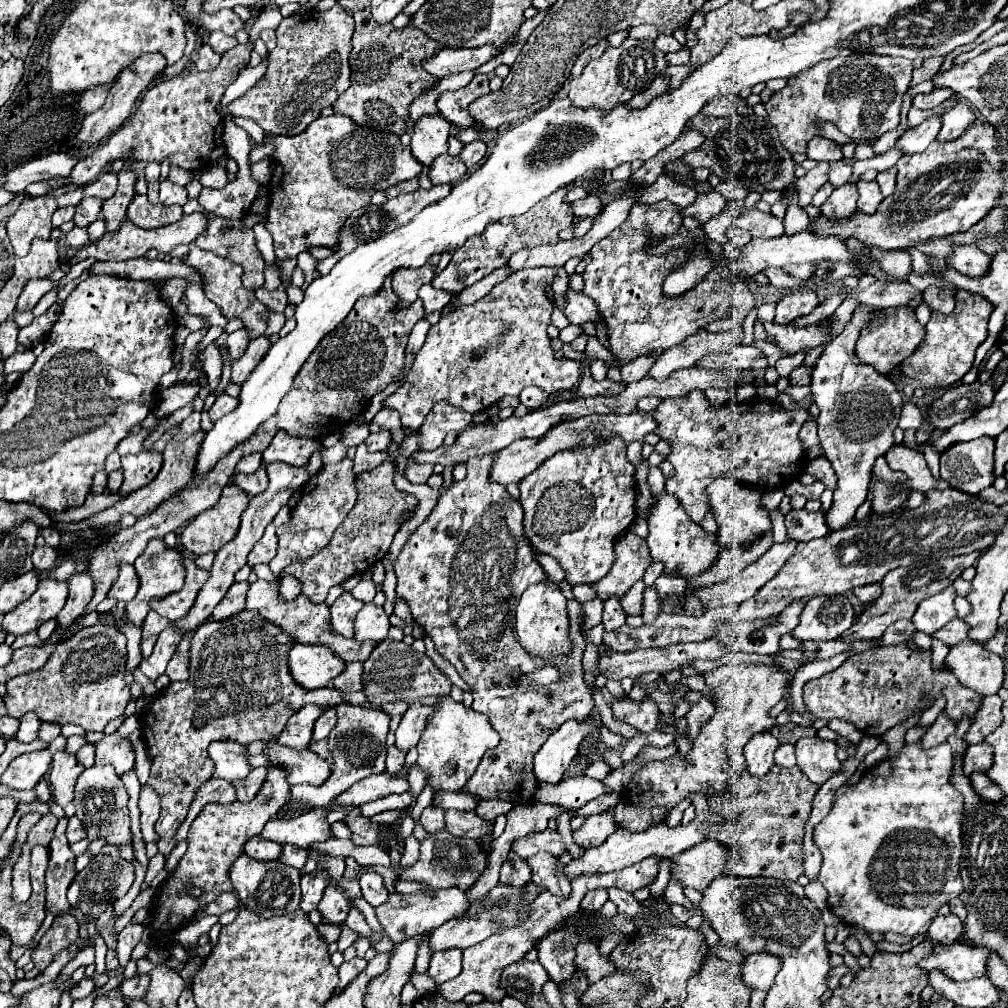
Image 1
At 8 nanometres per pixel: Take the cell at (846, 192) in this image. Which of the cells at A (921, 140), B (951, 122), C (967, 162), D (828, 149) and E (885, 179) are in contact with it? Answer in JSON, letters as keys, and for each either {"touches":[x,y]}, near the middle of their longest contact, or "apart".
{"A":"apart","B":"apart","C":{"touches":[837,218]},"D":"apart","E":"apart"}

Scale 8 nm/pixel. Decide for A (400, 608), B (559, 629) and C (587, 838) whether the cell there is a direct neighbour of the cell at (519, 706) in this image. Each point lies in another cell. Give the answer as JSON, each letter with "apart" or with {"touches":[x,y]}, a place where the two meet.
{"A":{"touches":[408,607]},"B":{"touches":[567,620]},"C":"apart"}

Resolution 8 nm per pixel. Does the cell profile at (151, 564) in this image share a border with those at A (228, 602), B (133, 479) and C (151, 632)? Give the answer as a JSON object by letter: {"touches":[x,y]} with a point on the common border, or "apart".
{"A":"apart","B":"apart","C":{"touches":[144,618]}}

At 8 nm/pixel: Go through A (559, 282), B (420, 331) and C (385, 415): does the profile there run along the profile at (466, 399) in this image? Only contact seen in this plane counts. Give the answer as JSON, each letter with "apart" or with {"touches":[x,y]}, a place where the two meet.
{"A":{"touches":[554,277]},"B":{"touches":[424,340]},"C":{"touches":[399,416]}}

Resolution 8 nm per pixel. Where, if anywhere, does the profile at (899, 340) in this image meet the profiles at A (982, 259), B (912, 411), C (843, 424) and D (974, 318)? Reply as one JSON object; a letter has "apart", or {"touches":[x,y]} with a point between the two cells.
{"A":"apart","B":"apart","C":{"touches":[856,352]},"D":{"touches":[916,350]}}

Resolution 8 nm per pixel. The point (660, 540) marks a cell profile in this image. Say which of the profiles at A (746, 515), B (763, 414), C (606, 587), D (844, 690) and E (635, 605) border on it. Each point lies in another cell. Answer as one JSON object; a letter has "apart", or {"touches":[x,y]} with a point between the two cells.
{"A":{"touches":[717,541]},"B":{"touches":[682,507]},"C":{"touches":[648,550]},"D":"apart","E":"apart"}

